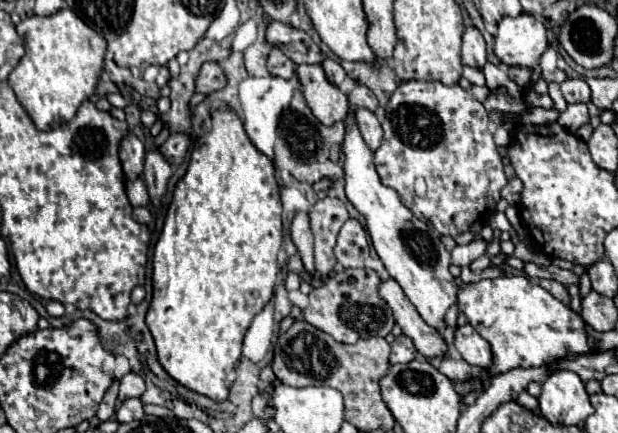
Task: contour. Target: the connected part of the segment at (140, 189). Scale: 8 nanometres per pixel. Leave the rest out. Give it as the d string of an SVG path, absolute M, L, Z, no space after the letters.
M136 178L134 182L130 182L126 186L126 192L128 192L128 198L130 198L130 204L132 206L148 206L148 192L146 192L146 184L142 178Z

